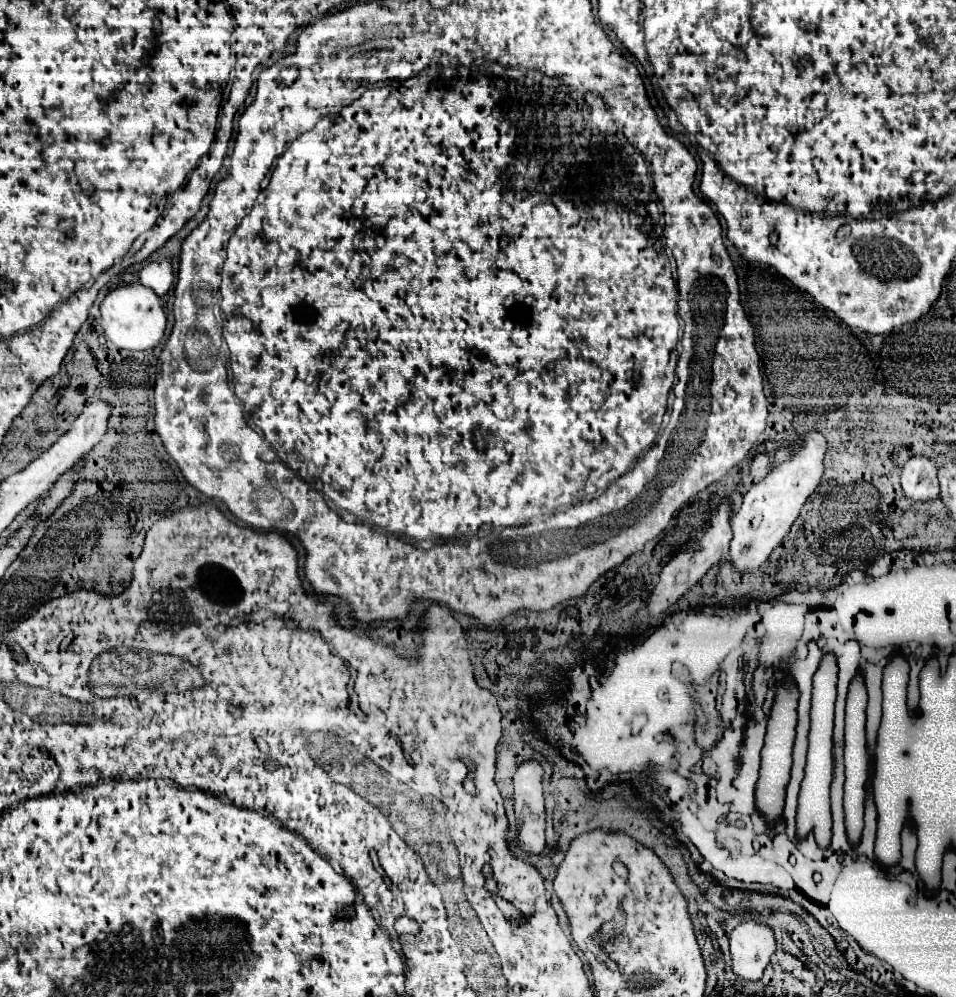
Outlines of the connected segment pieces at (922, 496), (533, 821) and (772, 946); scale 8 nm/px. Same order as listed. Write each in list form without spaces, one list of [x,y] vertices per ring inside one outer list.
[[[916,455],[912,457],[904,469],[902,469],[902,489],[904,495],[910,501],[936,501],[940,497],[940,487],[938,487],[938,477],[936,477],[936,465],[922,457]]]
[[[526,759],[514,775],[514,809],[518,821],[518,843],[528,853],[544,849],[544,767]]]
[[[758,921],[740,923],[730,935],[732,969],[748,981],[762,977],[776,951],[776,937],[770,925]]]

